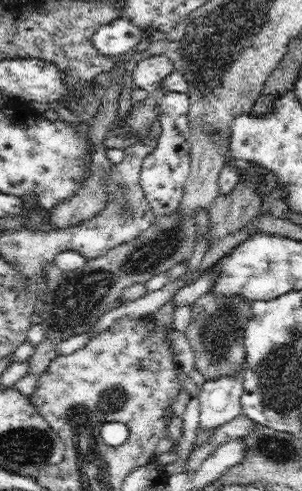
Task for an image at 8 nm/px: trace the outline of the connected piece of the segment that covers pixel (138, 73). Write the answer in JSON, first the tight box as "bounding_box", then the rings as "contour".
{"bounding_box":[129,54,175,93],"contour":[[[152,54],[146,58],[140,58],[134,66],[129,79],[132,84],[143,88],[150,93],[156,90],[157,85],[166,78],[175,66],[164,54]]]}

